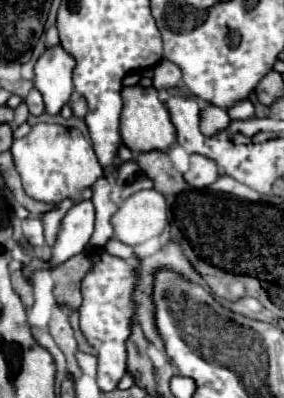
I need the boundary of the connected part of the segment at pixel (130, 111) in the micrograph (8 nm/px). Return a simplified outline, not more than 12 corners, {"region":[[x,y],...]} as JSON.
{"region":[[124,87],[120,139],[170,151],[176,129],[154,87]]}

